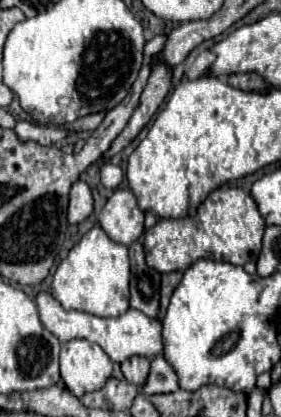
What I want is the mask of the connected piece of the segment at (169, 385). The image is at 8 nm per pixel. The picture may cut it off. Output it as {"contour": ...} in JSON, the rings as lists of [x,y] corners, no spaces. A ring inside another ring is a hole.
{"contour":[[[163,356],[153,358],[151,360],[151,374],[143,386],[143,392],[151,396],[151,394],[177,392],[177,390],[179,390],[179,382],[177,382],[177,374],[175,374],[173,366]]]}

